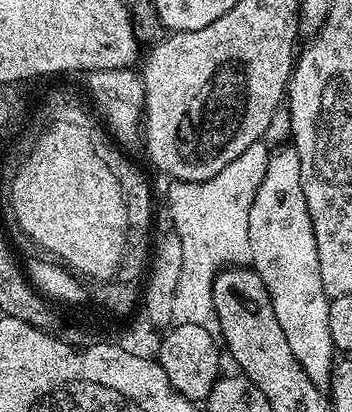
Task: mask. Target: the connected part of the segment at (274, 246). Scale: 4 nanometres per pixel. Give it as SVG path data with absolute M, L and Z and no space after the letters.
M278 144L270 152L263 183L259 183L255 203L251 203L247 231L251 239L251 268L263 279L263 287L267 287L275 319L279 319L279 327L283 327L291 355L299 359L299 367L307 371L311 383L328 390L335 364L329 322L331 298L323 291L323 279L319 275L319 251L303 195L299 155L293 144Z

